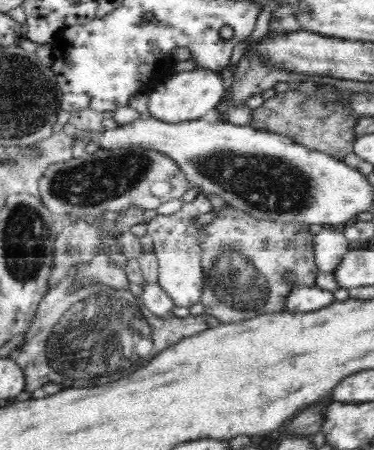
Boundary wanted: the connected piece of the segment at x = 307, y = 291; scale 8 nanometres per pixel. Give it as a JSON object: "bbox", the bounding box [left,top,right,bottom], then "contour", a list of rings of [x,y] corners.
{"bbox":[284,286,334,312],"contour":[[[296,286],[287,295],[284,310],[289,312],[309,312],[328,307],[334,302],[333,291],[321,289],[319,286]]]}

